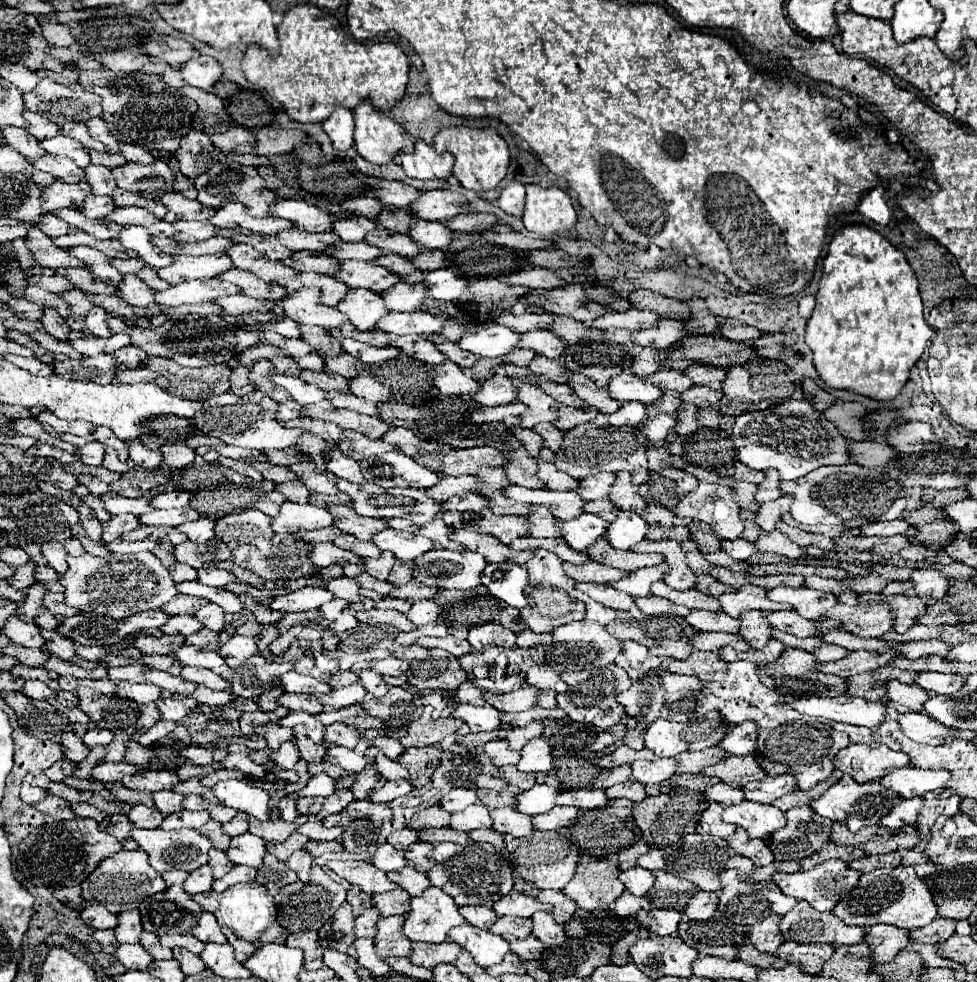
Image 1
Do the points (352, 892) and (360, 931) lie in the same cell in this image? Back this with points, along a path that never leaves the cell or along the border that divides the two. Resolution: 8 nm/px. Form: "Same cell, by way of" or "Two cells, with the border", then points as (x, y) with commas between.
Two cells, with the border (357, 913), (372, 908)

